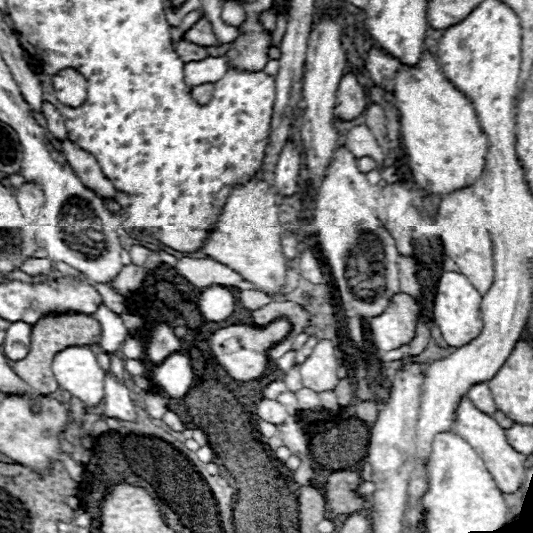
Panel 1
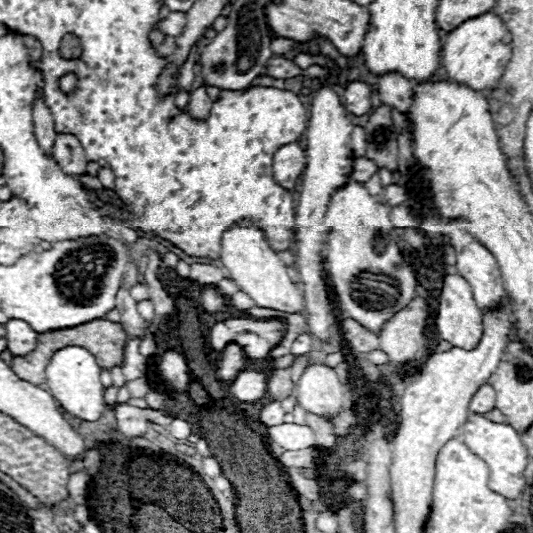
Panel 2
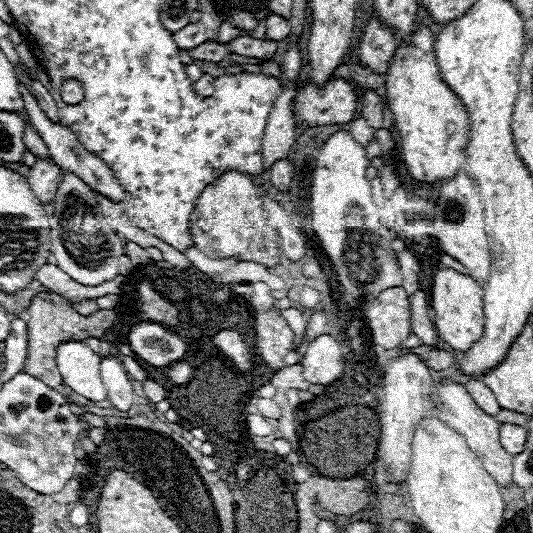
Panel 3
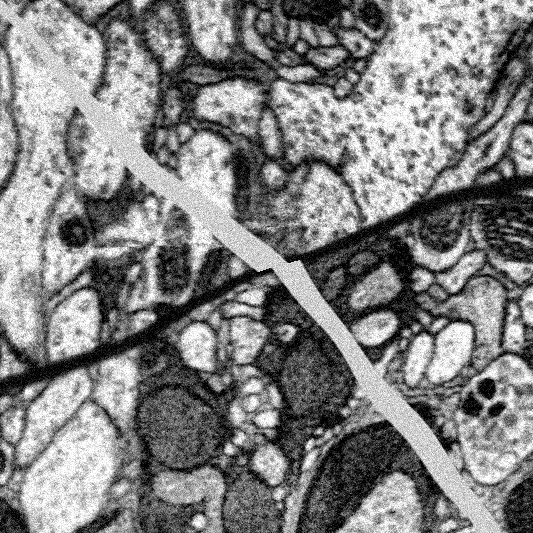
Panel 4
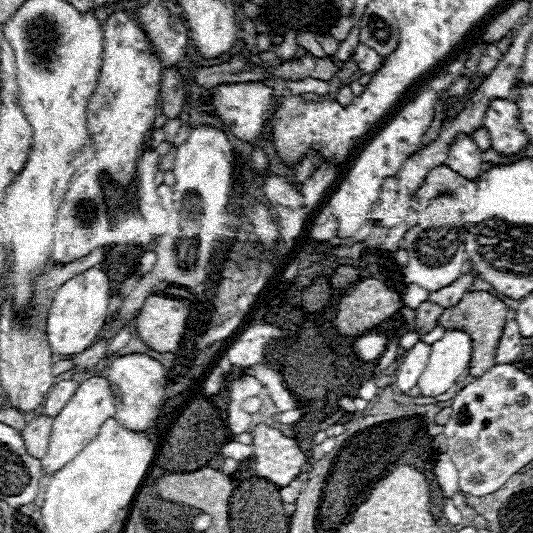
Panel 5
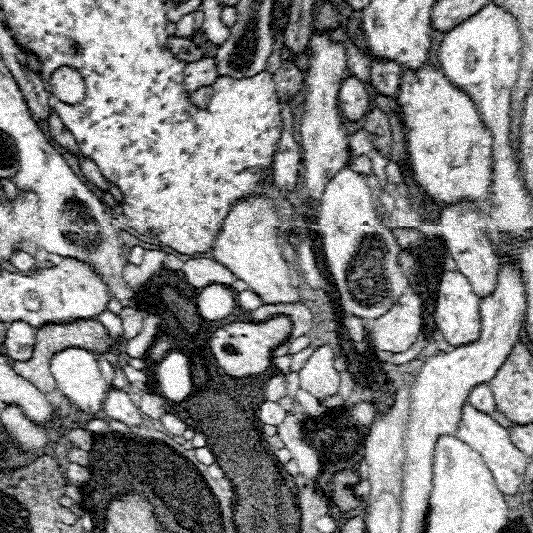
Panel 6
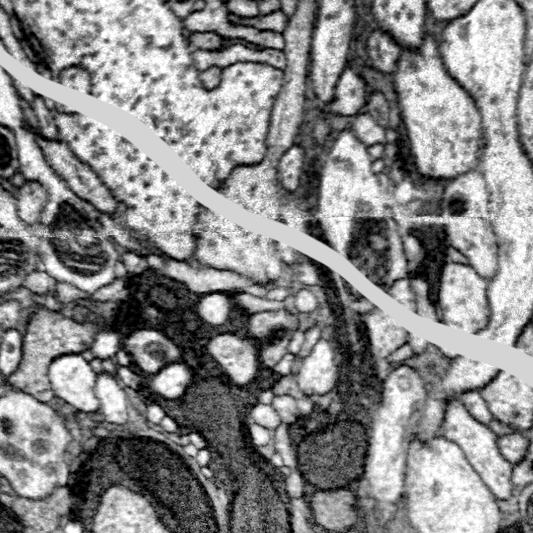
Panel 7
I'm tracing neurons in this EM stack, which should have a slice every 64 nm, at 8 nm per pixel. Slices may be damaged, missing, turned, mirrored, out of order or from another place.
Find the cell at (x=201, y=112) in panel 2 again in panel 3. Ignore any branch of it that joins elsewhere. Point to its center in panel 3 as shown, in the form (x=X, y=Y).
(x=205, y=87)

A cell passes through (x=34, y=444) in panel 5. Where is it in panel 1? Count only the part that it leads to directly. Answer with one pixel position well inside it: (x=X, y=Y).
(x=526, y=439)

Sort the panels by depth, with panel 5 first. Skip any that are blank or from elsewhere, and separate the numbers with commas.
5, 4, 3, 7, 1, 6, 2

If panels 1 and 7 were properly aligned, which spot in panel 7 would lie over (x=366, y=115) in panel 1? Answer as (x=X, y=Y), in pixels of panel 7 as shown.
(x=371, y=108)

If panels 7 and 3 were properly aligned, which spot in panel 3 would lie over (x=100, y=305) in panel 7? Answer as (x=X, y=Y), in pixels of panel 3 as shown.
(x=106, y=296)

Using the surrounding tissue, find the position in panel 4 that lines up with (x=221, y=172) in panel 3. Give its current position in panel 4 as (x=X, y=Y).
(x=330, y=170)

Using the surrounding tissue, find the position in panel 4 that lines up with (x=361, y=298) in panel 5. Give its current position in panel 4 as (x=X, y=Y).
(x=372, y=283)

